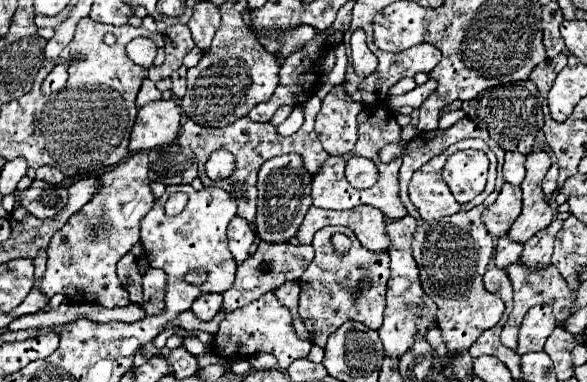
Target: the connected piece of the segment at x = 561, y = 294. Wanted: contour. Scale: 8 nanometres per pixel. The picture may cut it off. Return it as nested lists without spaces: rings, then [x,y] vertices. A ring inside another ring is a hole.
[[[520,260],[510,264],[510,268],[506,268],[510,282],[514,286],[514,310],[508,316],[504,328],[500,335],[500,342],[512,350],[516,350],[516,340],[518,340],[518,332],[524,314],[536,306],[536,304],[550,304],[554,310],[554,316],[558,322],[564,322],[568,318],[570,312],[570,290],[566,280],[560,276],[560,272],[554,266],[546,266],[546,268],[526,268],[526,264],[522,264]]]

